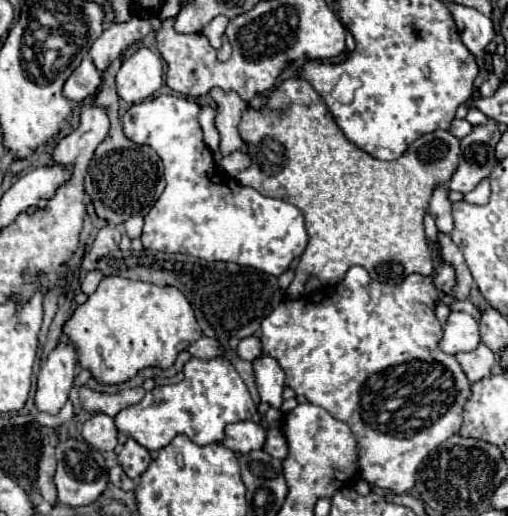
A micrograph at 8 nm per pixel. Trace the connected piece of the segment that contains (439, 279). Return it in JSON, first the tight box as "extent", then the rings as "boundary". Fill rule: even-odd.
{"extent":[433,260,455,294],"boundary":[[[441,260],[439,266],[437,266],[437,274],[435,274],[435,278],[433,278],[433,284],[435,284],[435,288],[439,288],[441,292],[449,294],[449,292],[453,290],[453,286],[455,286],[455,268],[453,268],[449,262]]]}

